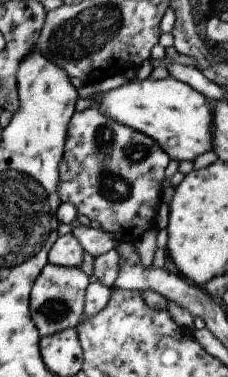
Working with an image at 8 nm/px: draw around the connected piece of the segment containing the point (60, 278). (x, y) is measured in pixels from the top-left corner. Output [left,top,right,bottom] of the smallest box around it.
[29,264,92,337]

